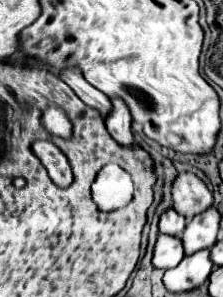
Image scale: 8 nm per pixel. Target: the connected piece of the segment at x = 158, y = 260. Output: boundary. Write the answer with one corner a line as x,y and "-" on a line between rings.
159,233
157,243
155,243
155,251
153,251
153,267
167,271
171,267
177,267
183,257
185,257
185,253
183,253
181,239

